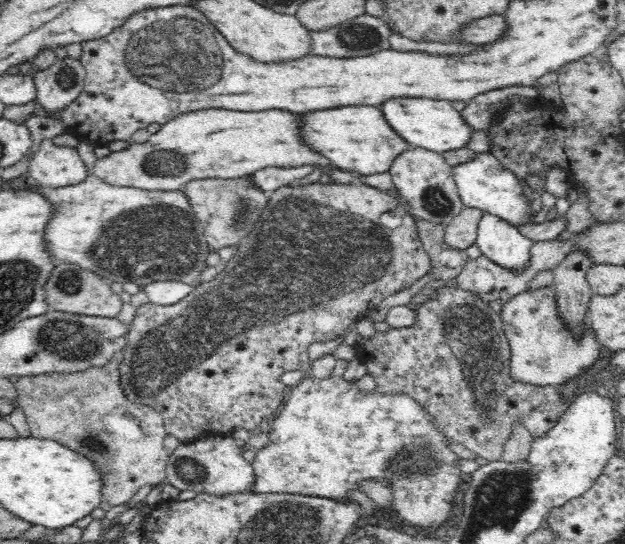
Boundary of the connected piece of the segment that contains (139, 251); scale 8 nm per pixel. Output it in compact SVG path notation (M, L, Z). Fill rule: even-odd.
M91 174L81 183L58 188L48 188L24 179L23 186L36 186L49 201L56 205L56 214L47 224L47 245L55 259L71 261L92 271L109 282L133 281L146 286L154 281L181 281L191 287L203 283L201 273L210 264L204 228L192 210L189 198L182 189L177 191L147 191L135 187L119 187L105 183Z

